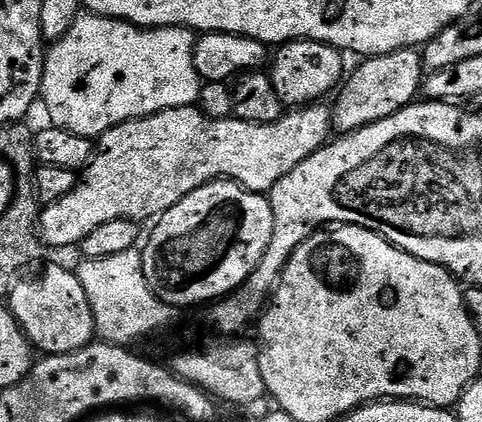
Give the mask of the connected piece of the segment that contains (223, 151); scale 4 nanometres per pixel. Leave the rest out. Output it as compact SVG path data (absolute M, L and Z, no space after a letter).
M321 102L288 110L281 120L269 124L251 124L235 118L212 120L196 106L171 108L140 120L122 122L99 137L92 163L83 169L82 179L76 188L41 211L38 235L47 247L49 244L52 248L75 249L93 230L98 230L98 226L106 226L106 222L155 221L163 212L170 210L170 206L182 202L182 198L195 188L221 178L234 180L250 192L267 194L279 180L290 174L290 170L294 170L294 166L298 166L298 162L306 162L310 154L329 143L328 132L333 131L332 113L326 105Z

